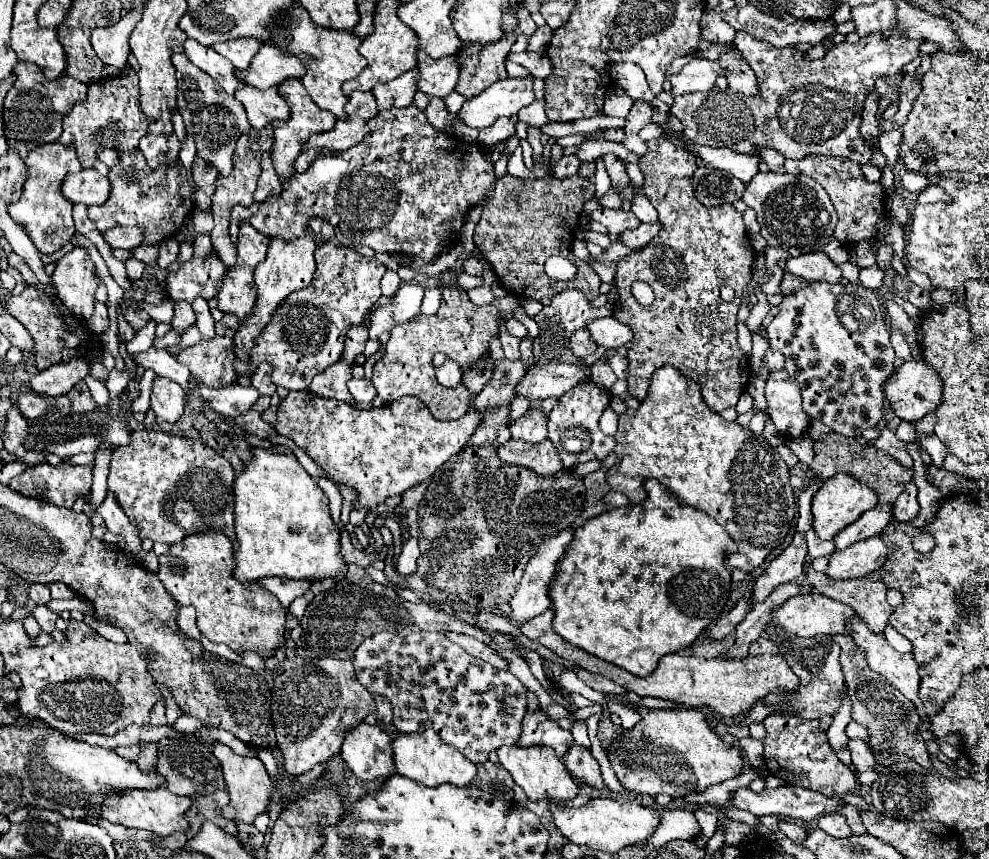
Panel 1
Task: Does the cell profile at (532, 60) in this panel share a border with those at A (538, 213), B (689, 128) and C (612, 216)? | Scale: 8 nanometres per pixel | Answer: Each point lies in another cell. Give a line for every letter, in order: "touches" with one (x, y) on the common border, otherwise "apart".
A: apart
B: apart
C: apart

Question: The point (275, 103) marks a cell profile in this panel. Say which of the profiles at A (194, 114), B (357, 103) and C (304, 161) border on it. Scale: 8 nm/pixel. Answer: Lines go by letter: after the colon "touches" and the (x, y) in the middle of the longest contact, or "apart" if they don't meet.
A: touches (243, 110)
B: apart
C: apart

